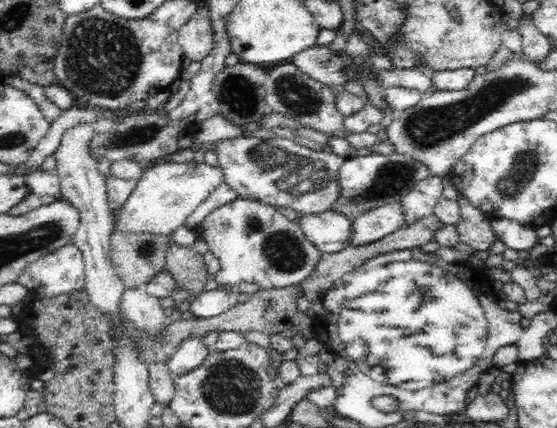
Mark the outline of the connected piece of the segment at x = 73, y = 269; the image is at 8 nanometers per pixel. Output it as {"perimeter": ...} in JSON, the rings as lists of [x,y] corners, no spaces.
{"perimeter":[[[71,242],[27,265],[18,283],[39,294],[39,298],[53,298],[85,289],[85,269],[80,248]]]}

